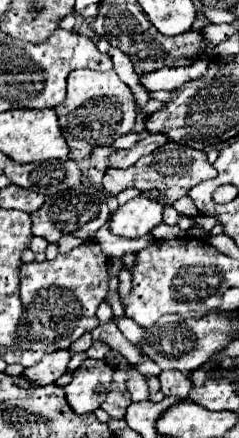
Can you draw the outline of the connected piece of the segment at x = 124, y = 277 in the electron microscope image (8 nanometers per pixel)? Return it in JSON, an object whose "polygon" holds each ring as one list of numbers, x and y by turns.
{"polygon":[[124,267,119,273,119,289,118,293,121,300,128,297,132,288,132,275,128,268]]}

